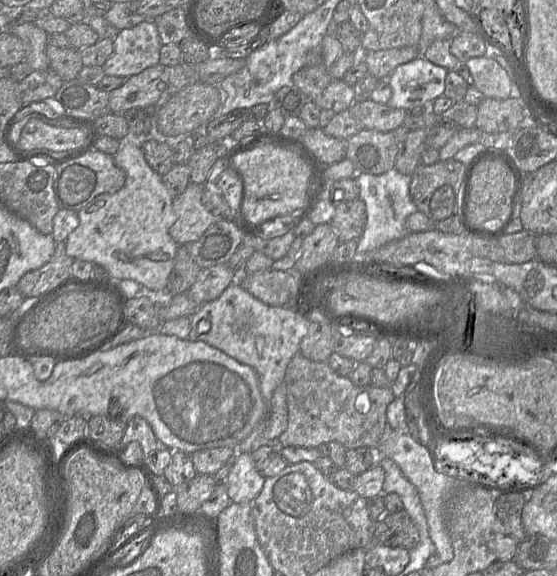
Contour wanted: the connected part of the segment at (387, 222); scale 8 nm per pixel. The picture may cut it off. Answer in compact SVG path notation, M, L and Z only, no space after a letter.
M392 168L380 175L356 173L359 198L365 203L367 221L362 236L357 240L357 256L365 256L382 246L406 237L410 232L407 218L418 211L410 195L411 175Z

